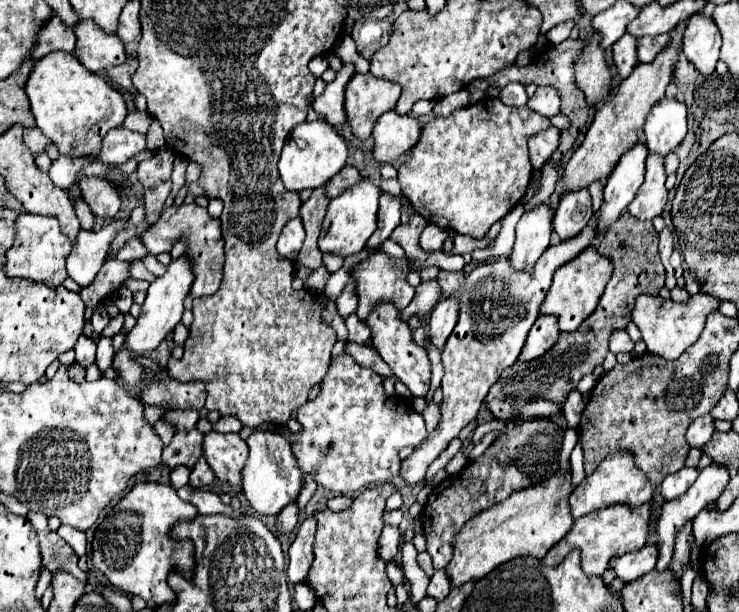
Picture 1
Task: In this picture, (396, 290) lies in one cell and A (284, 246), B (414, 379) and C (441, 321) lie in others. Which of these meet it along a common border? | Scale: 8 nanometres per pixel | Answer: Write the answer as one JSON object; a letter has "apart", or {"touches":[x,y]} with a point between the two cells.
{"A":"apart","B":{"touches":[380,304]},"C":"apart"}

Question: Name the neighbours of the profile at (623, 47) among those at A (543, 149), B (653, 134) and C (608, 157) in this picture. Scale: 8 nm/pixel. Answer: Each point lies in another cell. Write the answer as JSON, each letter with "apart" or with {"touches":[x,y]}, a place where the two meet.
{"A":"apart","B":"apart","C":{"touches":[630,73]}}

